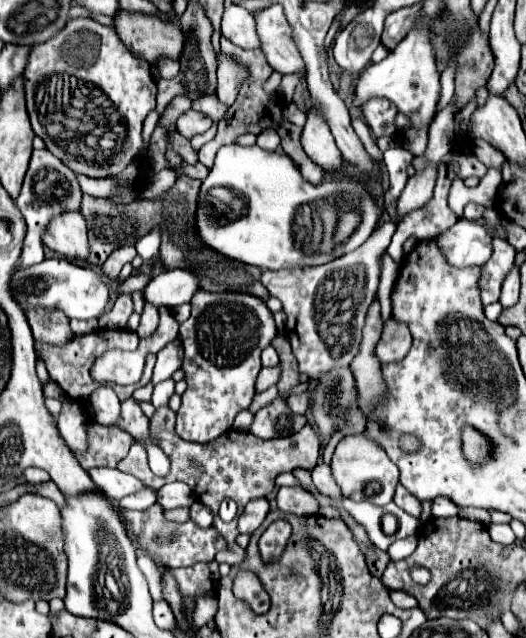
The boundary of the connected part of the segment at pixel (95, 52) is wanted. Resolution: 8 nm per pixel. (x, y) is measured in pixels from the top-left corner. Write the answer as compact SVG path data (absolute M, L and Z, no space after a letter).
M76 18L50 38L46 44L36 44L24 68L26 104L36 136L54 150L62 162L76 174L90 178L110 178L120 174L136 156L146 152L142 138L142 124L150 110L156 108L157 84L150 76L150 64L134 56L116 32L94 20Z

